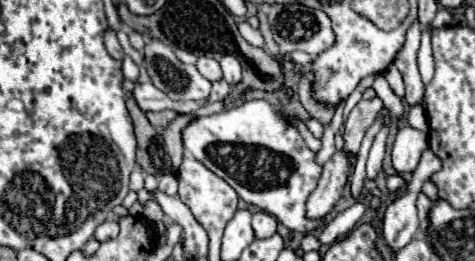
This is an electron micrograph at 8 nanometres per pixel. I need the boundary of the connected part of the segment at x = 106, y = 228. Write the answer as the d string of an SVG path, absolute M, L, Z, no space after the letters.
M105 220L103 224L97 226L97 230L95 230L93 236L95 236L95 240L99 240L99 242L105 242L105 240L115 238L115 236L117 236L117 222Z

